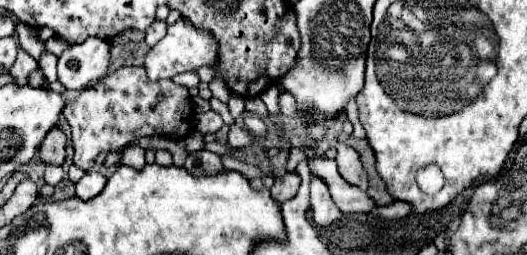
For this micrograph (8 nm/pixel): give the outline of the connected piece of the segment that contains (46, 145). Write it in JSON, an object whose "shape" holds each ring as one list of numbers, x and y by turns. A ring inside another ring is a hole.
{"shape":[[52,128,40,144,40,158,44,164,62,166,66,160,66,134,60,128]]}

